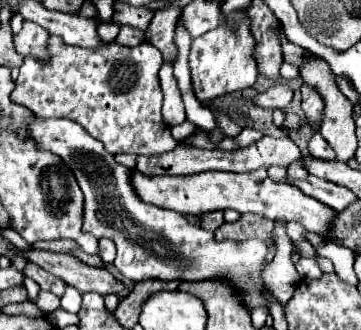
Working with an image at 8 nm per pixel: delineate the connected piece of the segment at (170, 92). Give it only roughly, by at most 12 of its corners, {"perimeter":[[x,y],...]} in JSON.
{"perimeter":[[173,62],[159,72],[163,88],[163,120],[185,122],[185,110]]}

